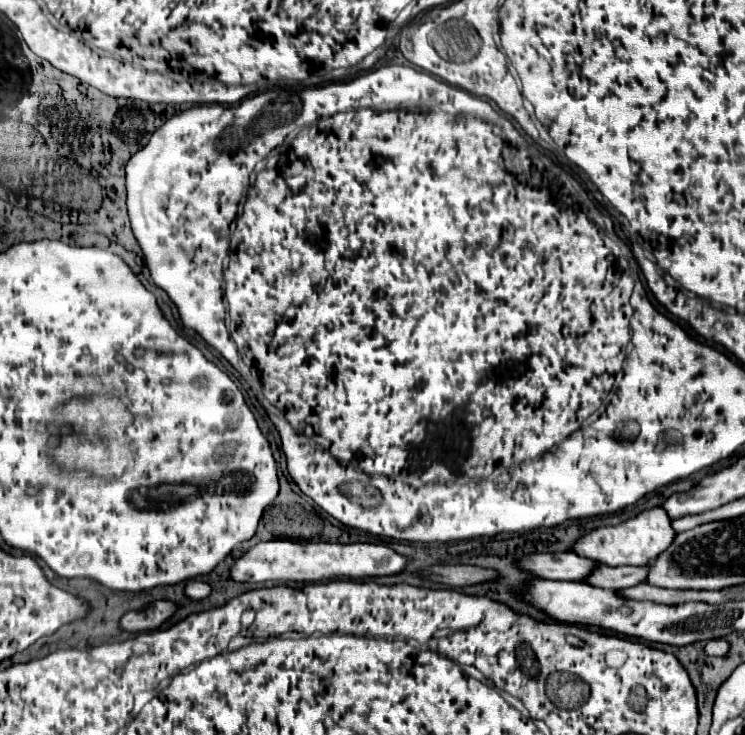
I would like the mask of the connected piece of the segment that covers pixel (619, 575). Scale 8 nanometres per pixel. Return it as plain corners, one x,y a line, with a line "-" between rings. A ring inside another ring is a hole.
600,564
598,570
594,574
590,574
590,578
586,582
590,582
590,586
598,586
598,588
610,588
610,590
622,590
626,586
636,586
640,582
644,582
648,576
648,568
646,566
604,566

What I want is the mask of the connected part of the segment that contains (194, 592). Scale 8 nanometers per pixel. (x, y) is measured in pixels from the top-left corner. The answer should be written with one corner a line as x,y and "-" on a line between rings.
190,580
186,584
186,596
192,598
192,600
202,600
210,594
210,586
206,582
200,582
200,580

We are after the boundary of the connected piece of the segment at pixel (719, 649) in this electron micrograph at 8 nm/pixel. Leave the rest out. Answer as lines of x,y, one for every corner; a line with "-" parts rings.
710,640
704,646
704,652
706,652
706,656
726,656
728,642
726,640

